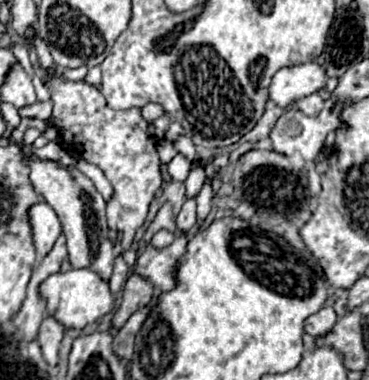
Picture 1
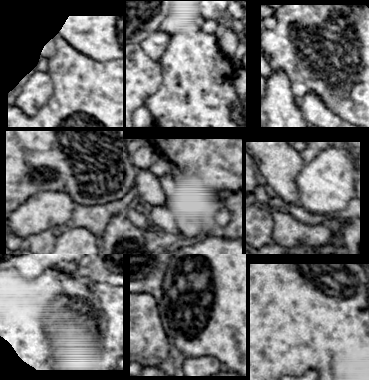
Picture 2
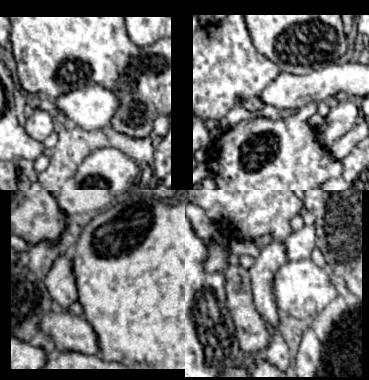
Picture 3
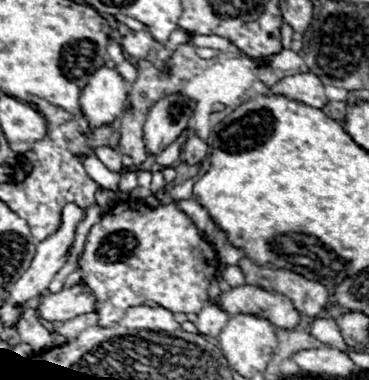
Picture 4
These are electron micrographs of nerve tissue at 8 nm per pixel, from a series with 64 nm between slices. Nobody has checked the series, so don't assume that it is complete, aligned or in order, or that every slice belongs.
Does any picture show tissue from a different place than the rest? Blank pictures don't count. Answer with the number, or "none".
none

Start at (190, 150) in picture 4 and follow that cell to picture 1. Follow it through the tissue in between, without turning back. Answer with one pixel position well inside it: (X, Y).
(185, 220)

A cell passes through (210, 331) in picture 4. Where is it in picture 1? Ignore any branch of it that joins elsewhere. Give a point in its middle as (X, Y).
(45, 224)

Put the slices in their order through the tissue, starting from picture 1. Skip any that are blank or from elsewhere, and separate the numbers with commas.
1, 2, 3, 4

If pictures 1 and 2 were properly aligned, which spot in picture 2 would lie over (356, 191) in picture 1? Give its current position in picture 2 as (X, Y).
(77, 306)

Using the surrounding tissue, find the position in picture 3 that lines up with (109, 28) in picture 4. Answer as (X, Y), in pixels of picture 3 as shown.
(30, 97)

